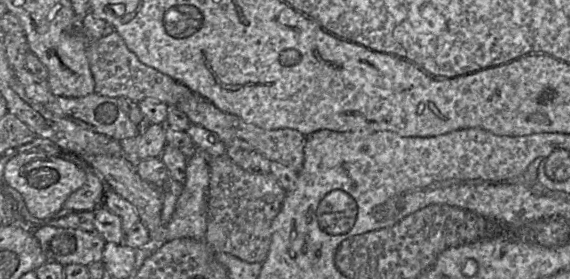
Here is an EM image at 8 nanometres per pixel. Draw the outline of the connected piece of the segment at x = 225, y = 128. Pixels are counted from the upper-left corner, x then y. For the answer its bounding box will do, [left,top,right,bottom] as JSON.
[175,93,306,172]

